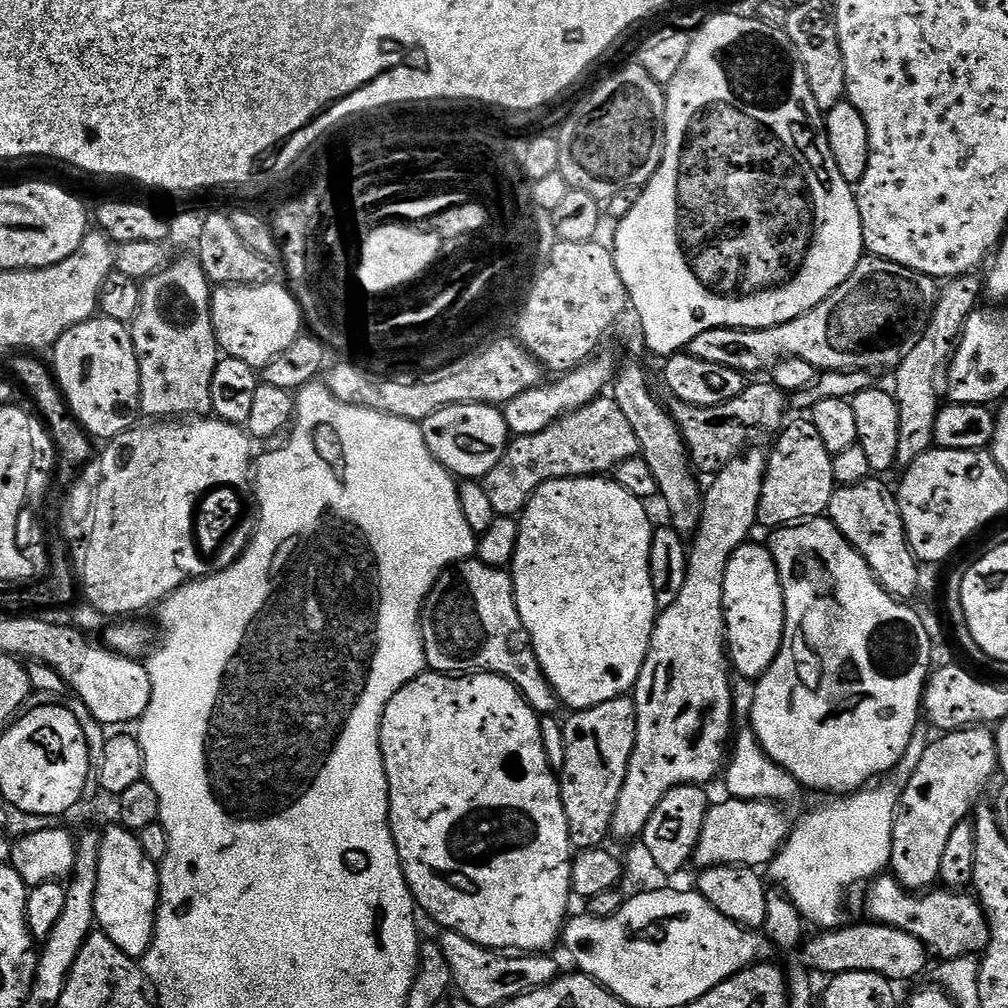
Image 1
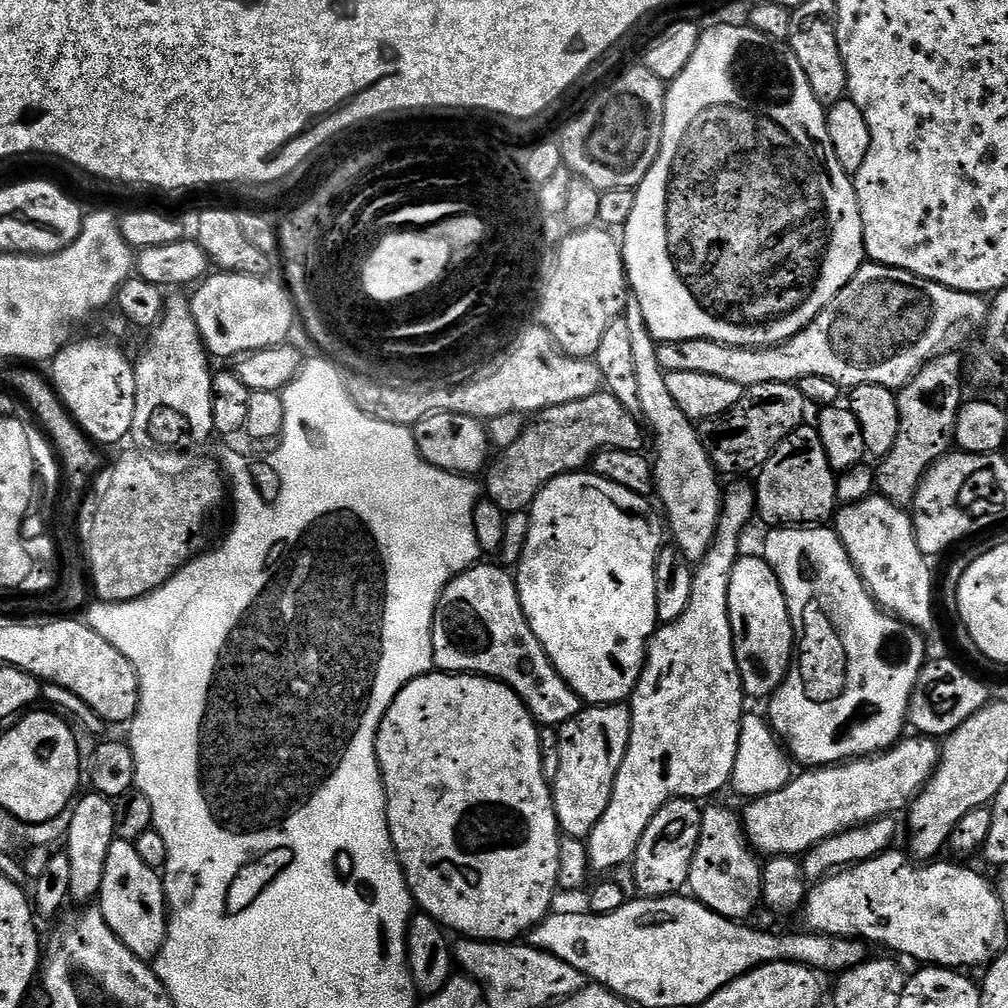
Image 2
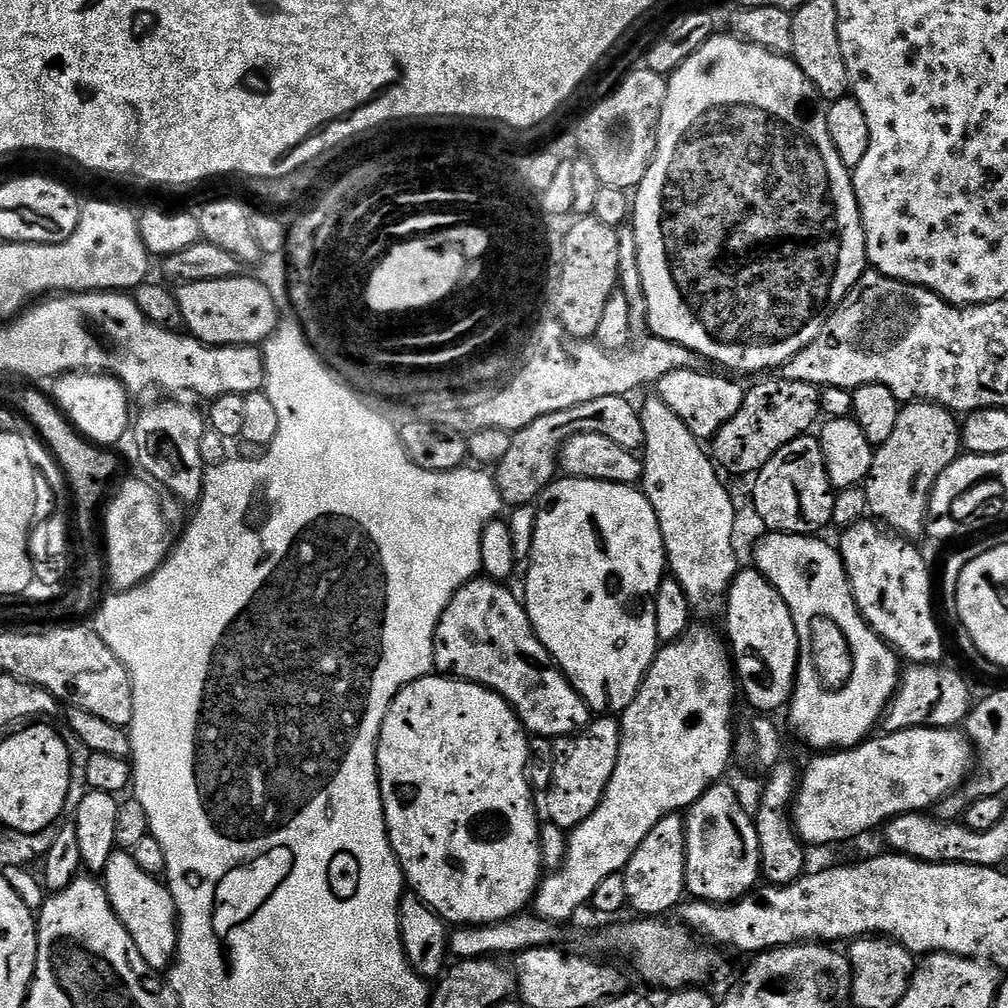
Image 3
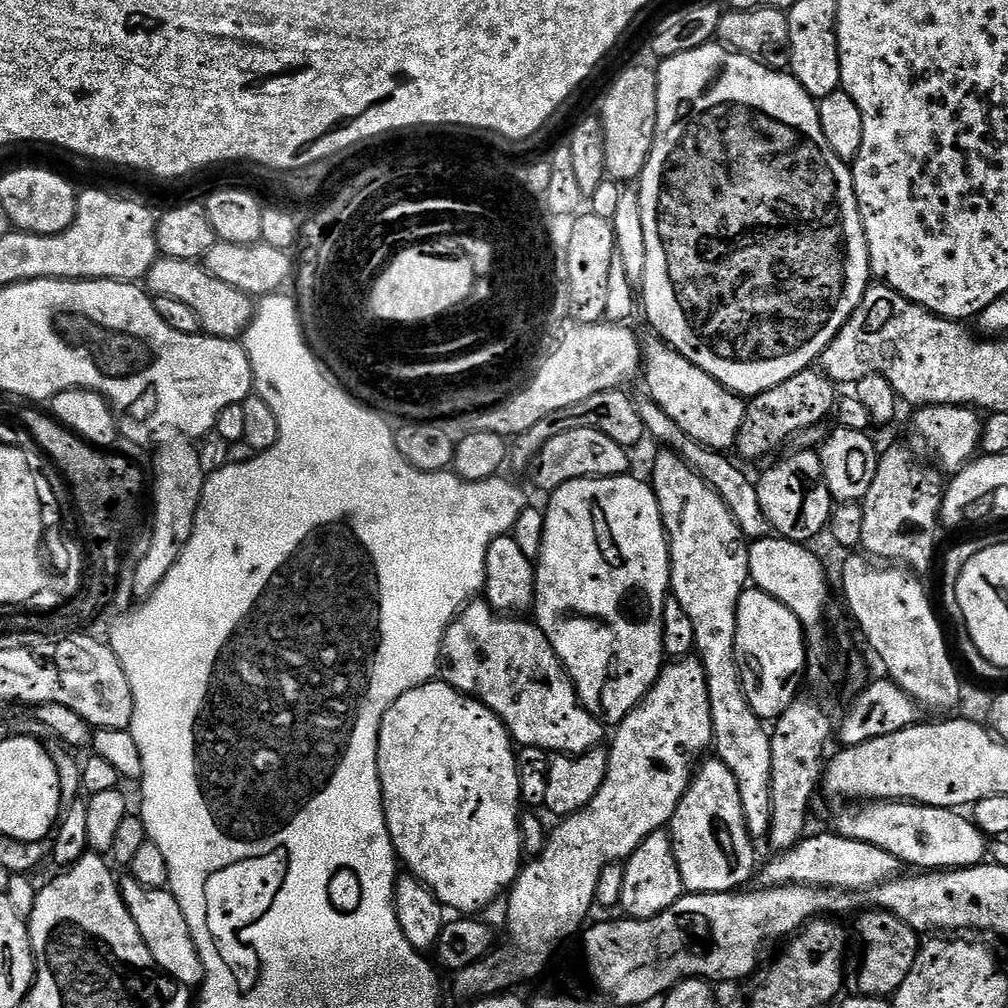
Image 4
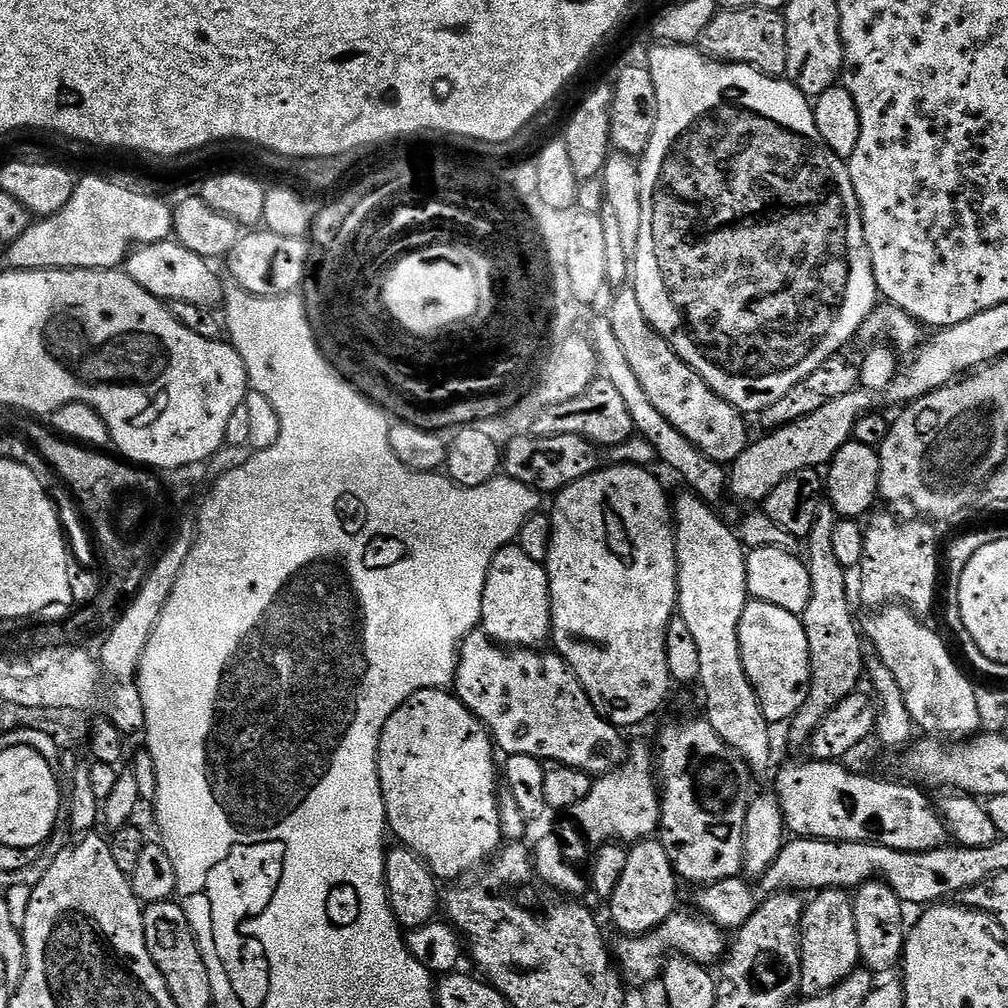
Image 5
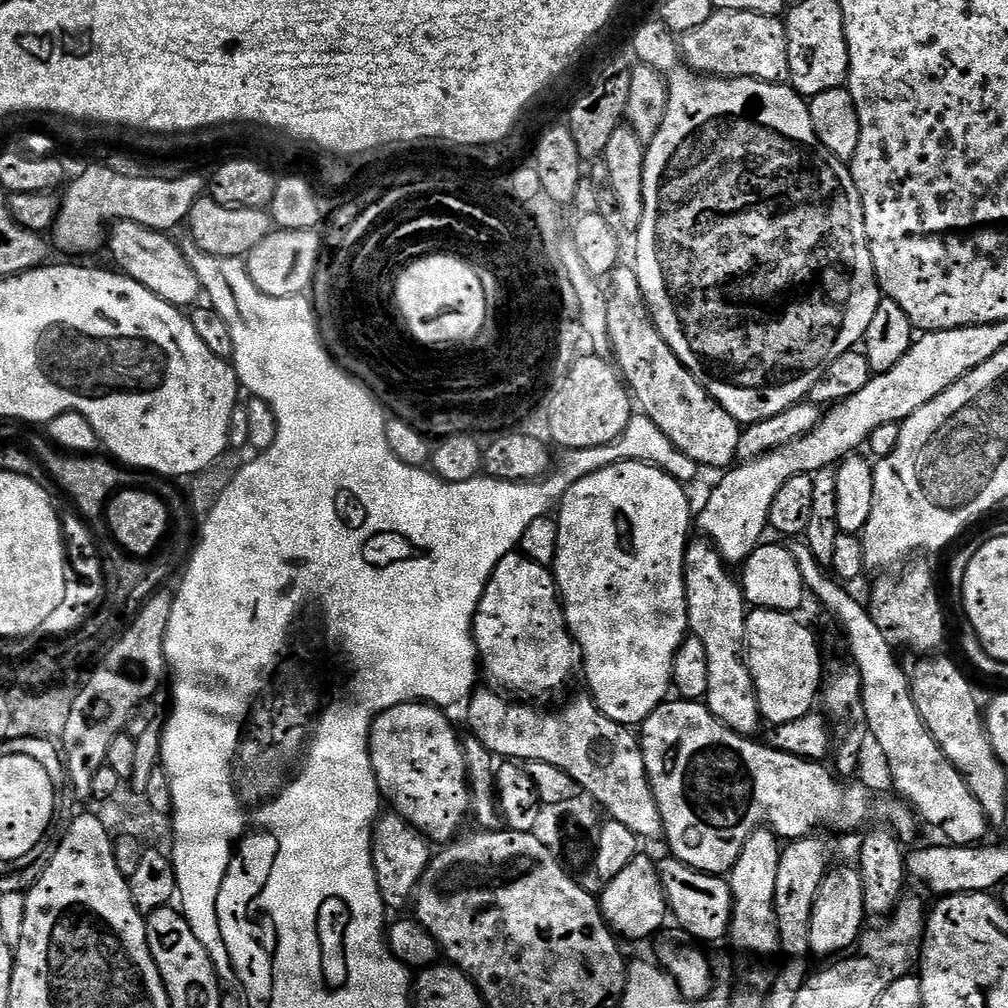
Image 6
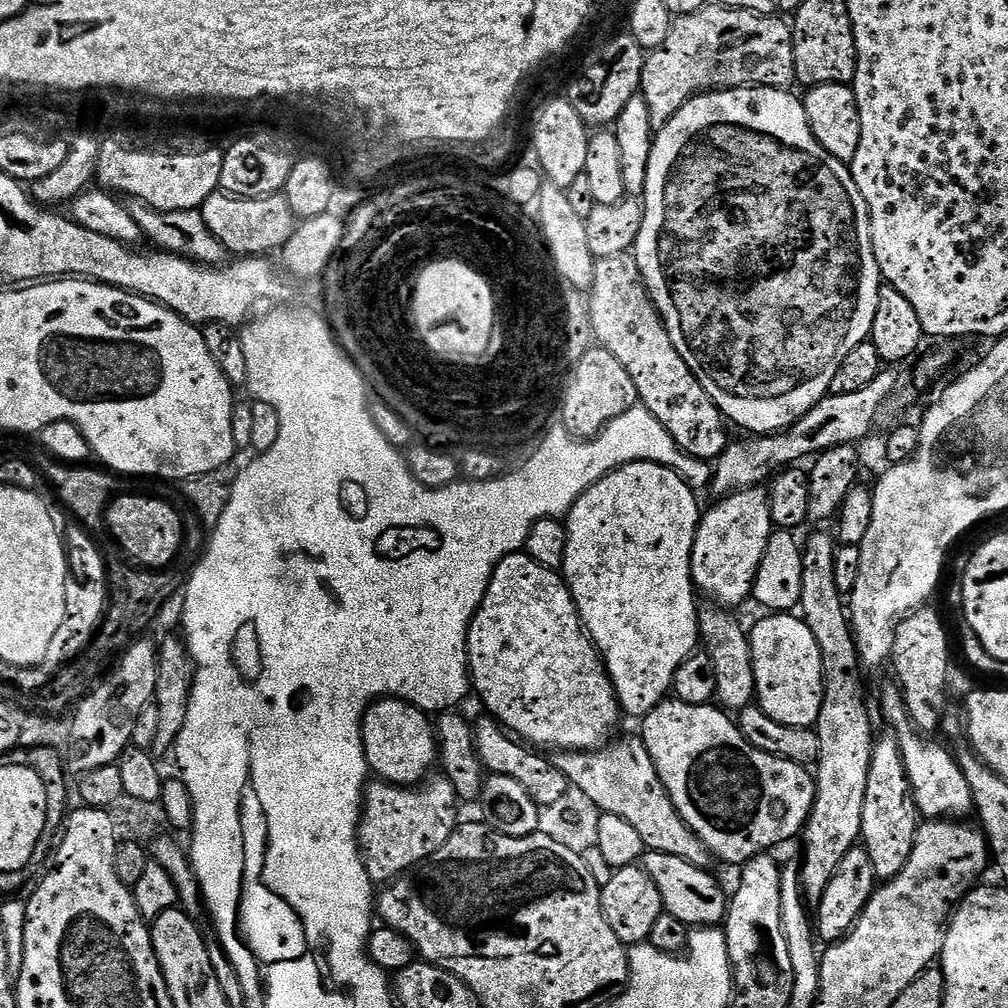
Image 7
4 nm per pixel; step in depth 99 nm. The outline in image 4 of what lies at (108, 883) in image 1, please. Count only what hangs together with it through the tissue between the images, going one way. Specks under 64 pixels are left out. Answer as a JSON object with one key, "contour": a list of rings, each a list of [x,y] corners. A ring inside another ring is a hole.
{"contour":[[[124,878],[120,880],[120,893],[126,902],[126,910],[130,910],[130,918],[134,918],[138,934],[142,934],[142,942],[146,942],[146,950],[150,950],[156,965],[181,986],[203,985],[202,958],[194,946],[190,926],[186,926],[186,914],[182,914],[182,906],[173,898],[171,891],[147,888],[137,880]]]}

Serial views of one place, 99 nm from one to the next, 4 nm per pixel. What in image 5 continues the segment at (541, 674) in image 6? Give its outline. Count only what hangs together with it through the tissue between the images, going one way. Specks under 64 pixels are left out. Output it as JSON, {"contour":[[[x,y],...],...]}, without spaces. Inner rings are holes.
{"contour":[[[513,542],[507,544],[502,550],[498,550],[498,554],[494,554],[494,562],[490,562],[490,570],[486,574],[486,586],[482,590],[482,614],[480,615],[480,624],[482,625],[482,631],[495,640],[497,644],[501,646],[507,646],[510,648],[534,648],[539,649],[541,646],[549,643],[552,635],[552,599],[550,598],[550,586],[548,585],[548,569],[544,564],[534,562],[534,558],[529,558],[526,554],[526,550],[522,550],[519,543]]]}

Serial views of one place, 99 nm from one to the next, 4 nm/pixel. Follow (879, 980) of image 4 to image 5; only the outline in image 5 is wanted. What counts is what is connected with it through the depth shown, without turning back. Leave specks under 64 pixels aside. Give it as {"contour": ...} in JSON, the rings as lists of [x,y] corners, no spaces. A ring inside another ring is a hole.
{"contour":[[[882,879],[867,880],[855,889],[852,896],[854,924],[858,926],[858,950],[863,967],[873,974],[888,972],[899,965],[904,958],[906,923],[904,924],[905,905],[898,894]]]}

